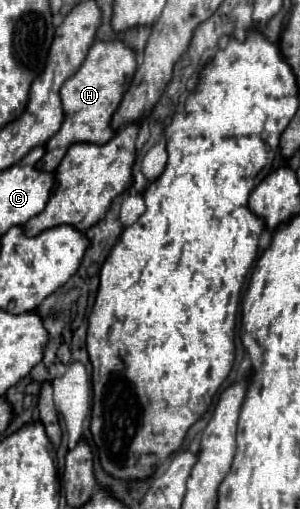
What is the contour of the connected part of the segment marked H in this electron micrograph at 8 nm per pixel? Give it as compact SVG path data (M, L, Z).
M120 40L112 42L94 42L86 54L86 60L82 62L80 70L64 82L60 90L62 98L62 110L64 110L64 122L62 128L46 142L44 156L36 164L38 170L54 172L58 164L62 162L68 148L76 142L90 142L90 144L106 144L114 130L110 126L112 114L116 112L126 88L132 82L132 76L136 72L136 54L128 46L124 46Z

